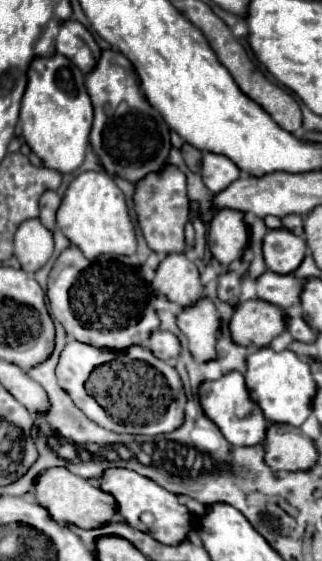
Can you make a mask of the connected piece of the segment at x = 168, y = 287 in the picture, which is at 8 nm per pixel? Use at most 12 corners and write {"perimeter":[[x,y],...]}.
{"perimeter":[[185,253],[161,261],[153,287],[181,307],[203,297]]}

